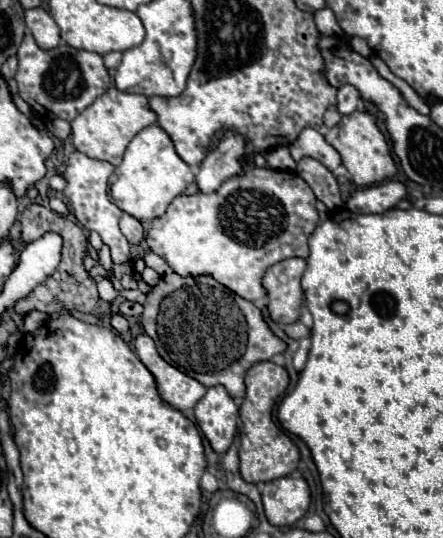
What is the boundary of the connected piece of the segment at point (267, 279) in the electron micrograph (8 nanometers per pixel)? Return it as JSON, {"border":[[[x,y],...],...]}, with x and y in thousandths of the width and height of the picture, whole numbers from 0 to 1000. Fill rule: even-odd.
{"border":[[[646,480],[605,498],[596,509],[596,535],[605,539],[609,591],[628,602],[659,602],[677,591],[686,539],[677,517],[691,502],[691,483]]]}

